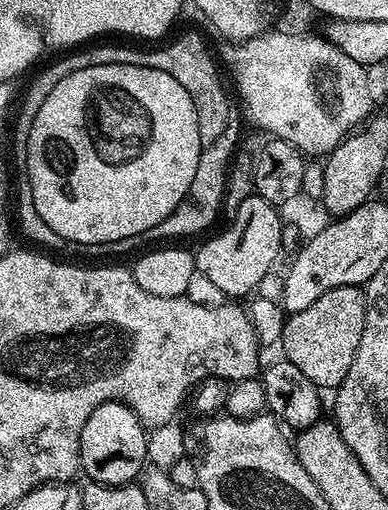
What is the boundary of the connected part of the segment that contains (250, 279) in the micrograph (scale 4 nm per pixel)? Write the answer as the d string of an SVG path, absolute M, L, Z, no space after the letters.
M256 196L245 198L233 214L233 223L222 234L214 236L210 242L197 250L196 273L205 277L217 290L225 294L249 294L269 274L269 269L277 262L277 253L282 253L281 220L278 207Z

